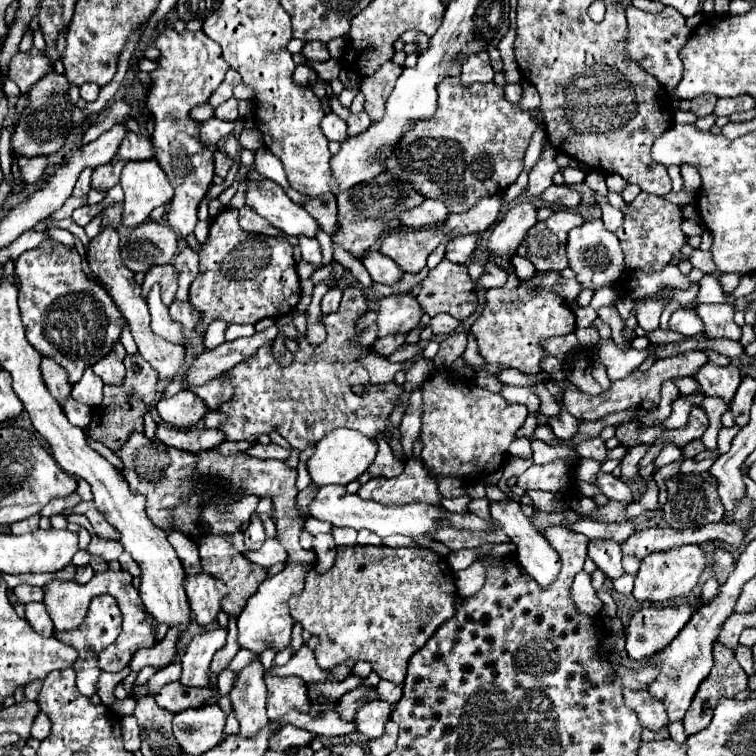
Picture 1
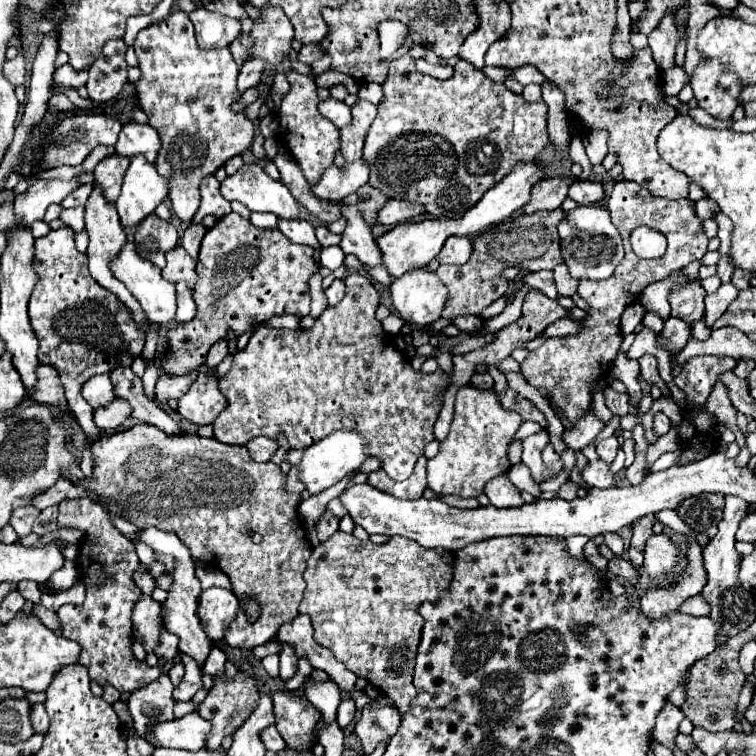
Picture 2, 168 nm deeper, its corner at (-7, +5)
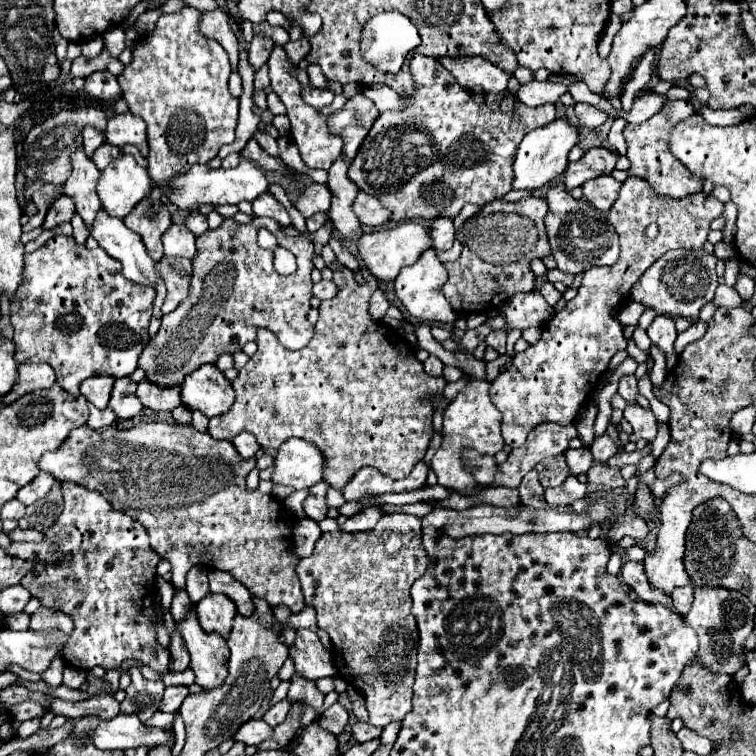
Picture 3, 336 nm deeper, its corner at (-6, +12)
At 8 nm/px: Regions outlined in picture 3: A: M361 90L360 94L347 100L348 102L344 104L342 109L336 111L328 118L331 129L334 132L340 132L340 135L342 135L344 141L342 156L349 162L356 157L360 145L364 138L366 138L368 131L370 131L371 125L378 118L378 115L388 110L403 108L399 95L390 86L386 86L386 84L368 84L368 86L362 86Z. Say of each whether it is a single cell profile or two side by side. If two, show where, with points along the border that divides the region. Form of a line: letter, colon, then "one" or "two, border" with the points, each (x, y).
A: two, border (360, 93), (365, 95), (380, 112)

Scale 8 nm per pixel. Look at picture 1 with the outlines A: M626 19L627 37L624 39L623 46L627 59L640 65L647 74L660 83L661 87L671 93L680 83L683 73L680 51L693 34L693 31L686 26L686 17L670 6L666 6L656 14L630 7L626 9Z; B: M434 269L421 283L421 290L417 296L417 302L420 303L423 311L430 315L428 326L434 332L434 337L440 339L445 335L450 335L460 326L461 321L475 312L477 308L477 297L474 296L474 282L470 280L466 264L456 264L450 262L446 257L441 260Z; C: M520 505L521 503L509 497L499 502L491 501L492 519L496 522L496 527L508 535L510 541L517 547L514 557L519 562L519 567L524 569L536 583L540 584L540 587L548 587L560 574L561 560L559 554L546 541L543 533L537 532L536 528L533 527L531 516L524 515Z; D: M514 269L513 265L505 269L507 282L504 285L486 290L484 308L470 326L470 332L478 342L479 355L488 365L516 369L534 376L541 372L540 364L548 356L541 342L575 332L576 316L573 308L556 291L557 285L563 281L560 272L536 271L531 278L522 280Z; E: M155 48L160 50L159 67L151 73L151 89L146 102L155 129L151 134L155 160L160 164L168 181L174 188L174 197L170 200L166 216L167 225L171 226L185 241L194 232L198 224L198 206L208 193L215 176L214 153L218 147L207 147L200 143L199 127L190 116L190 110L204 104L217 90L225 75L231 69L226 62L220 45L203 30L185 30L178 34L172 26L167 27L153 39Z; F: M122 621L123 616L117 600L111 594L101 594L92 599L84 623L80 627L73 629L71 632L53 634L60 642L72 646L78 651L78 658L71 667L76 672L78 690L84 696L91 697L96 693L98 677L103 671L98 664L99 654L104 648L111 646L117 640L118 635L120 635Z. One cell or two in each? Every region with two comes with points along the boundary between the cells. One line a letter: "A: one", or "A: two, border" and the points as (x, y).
A: one
B: two, border (431, 317), (436, 313), (445, 312), (460, 321)
C: one
D: one
E: one
F: one

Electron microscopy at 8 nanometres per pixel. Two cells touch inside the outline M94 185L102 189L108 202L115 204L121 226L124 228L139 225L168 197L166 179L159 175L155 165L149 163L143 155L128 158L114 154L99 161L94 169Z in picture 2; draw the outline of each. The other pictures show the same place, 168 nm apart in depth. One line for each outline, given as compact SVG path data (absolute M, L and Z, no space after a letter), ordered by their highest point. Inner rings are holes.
M114 154L99 161L94 169L94 185L104 192L108 202L115 203L119 198L123 176L129 168L130 158Z
M143 155L130 157L119 198L114 203L121 226L139 225L167 197L167 181L159 175L155 165L149 163Z

